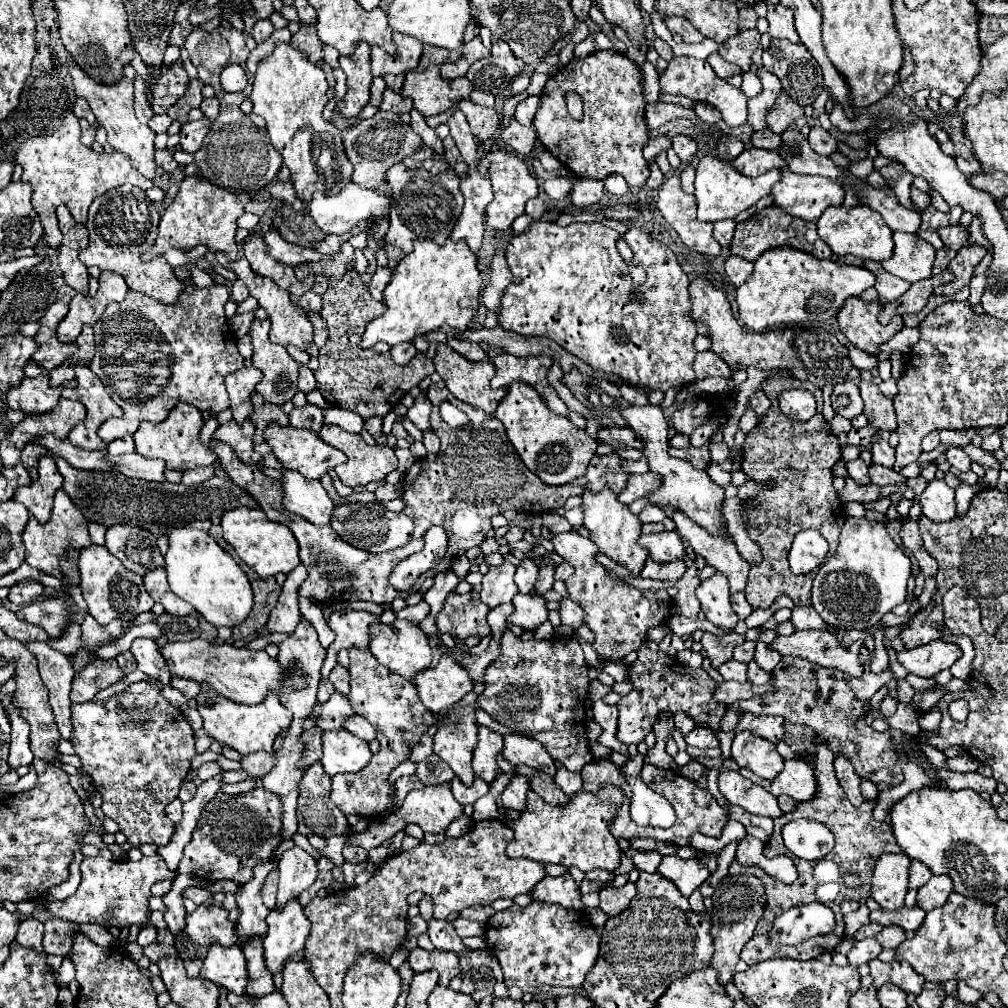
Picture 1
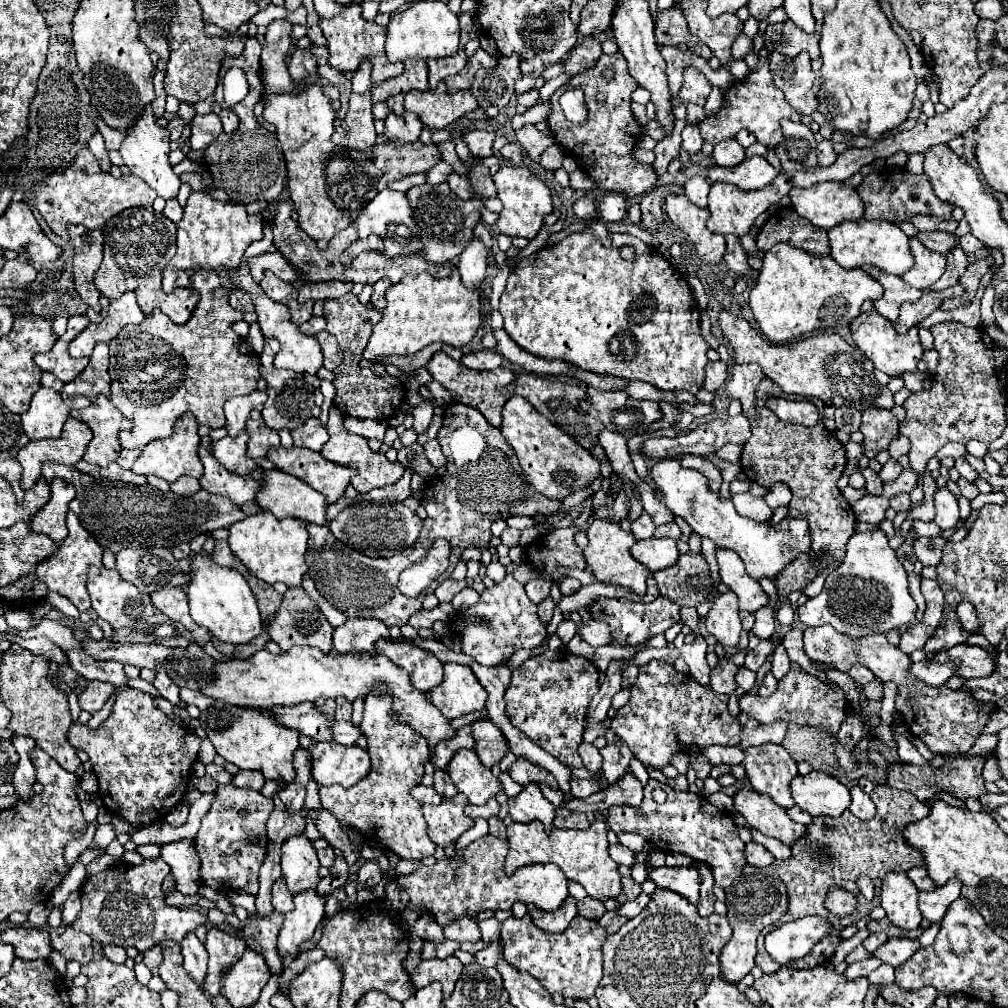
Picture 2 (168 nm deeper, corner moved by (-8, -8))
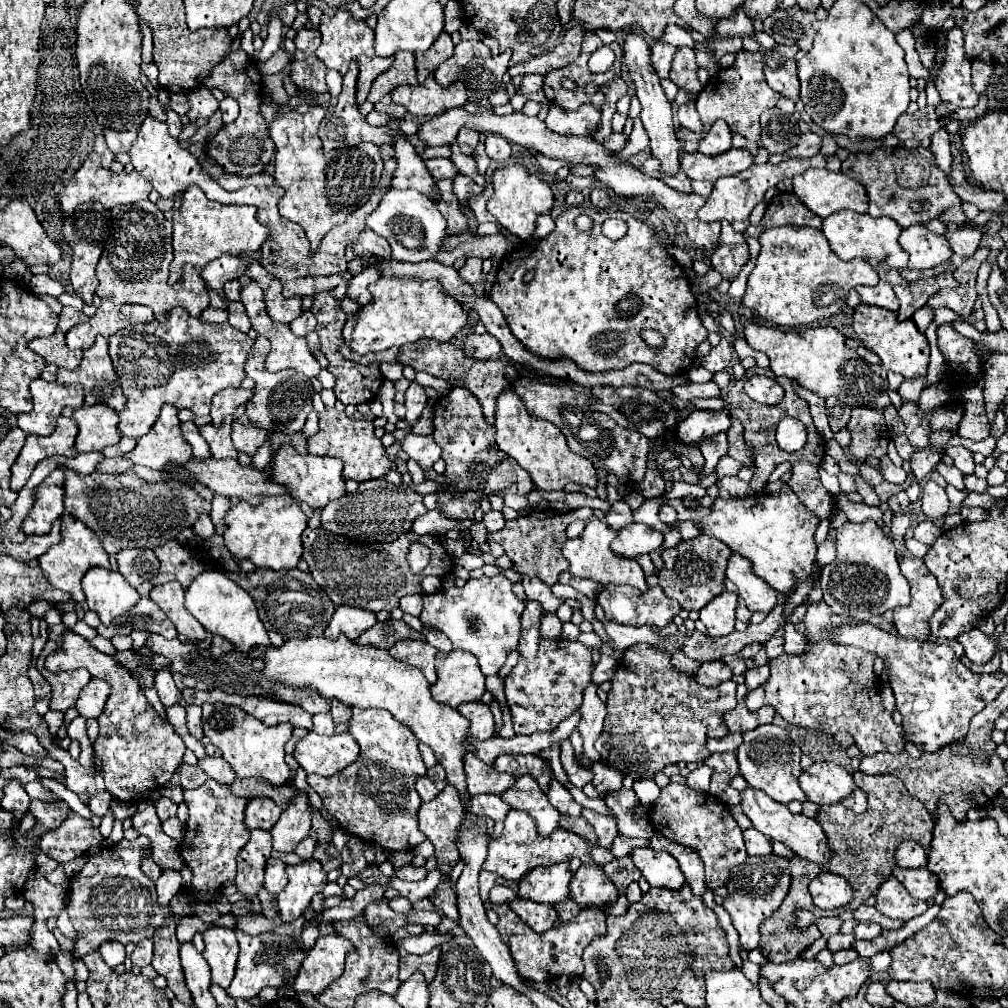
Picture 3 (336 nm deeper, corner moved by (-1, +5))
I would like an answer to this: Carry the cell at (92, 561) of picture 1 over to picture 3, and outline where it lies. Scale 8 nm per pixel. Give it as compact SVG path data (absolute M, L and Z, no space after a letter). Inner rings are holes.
M90 568L82 578L82 588L88 608L100 616L104 626L132 610L140 600L136 588L132 588L120 572L106 568Z

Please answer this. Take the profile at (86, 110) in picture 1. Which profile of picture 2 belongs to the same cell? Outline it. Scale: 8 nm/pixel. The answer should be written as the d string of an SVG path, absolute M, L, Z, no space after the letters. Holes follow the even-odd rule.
M97 117L97 119L95 119L95 125L97 125L97 131L103 135L103 139L105 139L105 147L107 147L107 149L119 149L119 147L121 147L123 131L109 129L109 127L107 127L107 123L105 123L101 117Z

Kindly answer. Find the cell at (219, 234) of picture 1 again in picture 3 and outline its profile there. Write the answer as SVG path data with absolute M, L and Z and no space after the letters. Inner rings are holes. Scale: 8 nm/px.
M190 186L182 196L180 210L174 212L174 260L170 266L168 284L178 282L182 276L184 264L192 264L196 268L206 266L208 262L220 258L222 254L232 256L252 256L256 254L268 238L268 230L258 224L256 208L244 204L220 204L212 202L204 196L198 186Z

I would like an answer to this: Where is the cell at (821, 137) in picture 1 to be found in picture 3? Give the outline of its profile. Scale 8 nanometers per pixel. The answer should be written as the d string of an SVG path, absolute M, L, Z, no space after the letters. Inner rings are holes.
M808 132L808 134L802 134L802 142L798 142L798 146L790 148L788 152L784 154L774 154L770 156L770 162L782 162L786 158L810 158L814 154L820 152L820 136L814 134L814 132Z

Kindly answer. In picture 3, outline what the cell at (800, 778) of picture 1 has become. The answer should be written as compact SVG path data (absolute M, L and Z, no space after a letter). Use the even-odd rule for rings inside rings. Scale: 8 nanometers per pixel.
M816 762L802 772L800 788L806 792L810 802L824 806L848 798L856 790L856 784L852 774L842 766L832 762Z

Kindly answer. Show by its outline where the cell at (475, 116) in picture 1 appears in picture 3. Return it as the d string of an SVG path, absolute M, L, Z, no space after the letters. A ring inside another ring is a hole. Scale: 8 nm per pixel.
M462 128L458 132L458 136L456 136L456 142L458 142L462 154L470 154L472 156L474 154L474 148L478 144L478 132L474 132L470 128Z

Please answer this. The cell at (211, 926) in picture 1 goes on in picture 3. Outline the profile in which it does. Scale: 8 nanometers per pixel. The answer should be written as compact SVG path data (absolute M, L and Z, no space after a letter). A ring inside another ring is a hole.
M210 926L202 936L206 942L206 950L202 956L210 964L212 984L228 988L234 978L238 958L238 940L234 936L234 930Z

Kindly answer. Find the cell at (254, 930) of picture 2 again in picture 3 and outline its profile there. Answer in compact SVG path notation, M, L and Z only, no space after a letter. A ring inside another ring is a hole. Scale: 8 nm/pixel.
M252 830L248 844L238 854L238 876L236 886L242 894L256 898L258 890L262 888L264 866L272 852L272 838L268 830Z

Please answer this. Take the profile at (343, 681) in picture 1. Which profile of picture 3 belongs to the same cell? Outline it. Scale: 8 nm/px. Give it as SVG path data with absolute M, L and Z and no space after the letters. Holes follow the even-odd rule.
M332 700L332 720L334 720L334 724L348 724L348 720L350 720L350 716L352 716L352 710L350 710L350 706L346 706L346 704L342 704L342 702L338 702L338 700Z

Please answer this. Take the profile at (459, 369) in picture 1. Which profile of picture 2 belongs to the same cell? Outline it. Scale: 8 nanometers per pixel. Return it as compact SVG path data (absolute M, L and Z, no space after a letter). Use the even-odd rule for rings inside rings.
M439 351L431 357L431 361L427 363L427 369L429 369L429 373L433 375L435 381L439 381L449 393L457 395L459 403L479 409L493 427L501 427L501 409L507 401L505 395L501 395L501 389L515 379L515 375L509 369L499 367L499 369L493 369L493 371L473 371L473 369L461 365L459 361L451 359L443 351Z

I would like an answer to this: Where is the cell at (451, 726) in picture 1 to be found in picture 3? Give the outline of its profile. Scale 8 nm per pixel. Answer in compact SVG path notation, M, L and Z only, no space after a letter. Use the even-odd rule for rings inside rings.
M466 754L464 772L466 772L466 784L468 784L470 796L502 794L516 782L514 776L494 770L490 764L482 762L474 754Z

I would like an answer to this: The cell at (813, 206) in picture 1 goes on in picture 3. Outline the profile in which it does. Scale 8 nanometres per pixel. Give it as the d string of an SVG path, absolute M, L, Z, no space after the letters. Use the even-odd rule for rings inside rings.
M812 168L812 170L806 170L804 174L796 176L794 178L794 194L804 202L804 206L808 210L812 210L820 218L826 218L826 216L840 212L844 208L860 212L860 214L868 212L866 188L858 180L852 180L850 176L846 176L842 172L830 172L826 168L822 168L822 170Z

